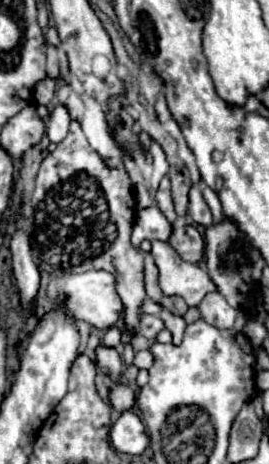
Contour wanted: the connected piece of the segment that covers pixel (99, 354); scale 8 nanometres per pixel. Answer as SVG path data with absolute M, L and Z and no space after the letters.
M98 346L96 348L96 364L98 368L116 384L122 376L122 358L114 348L106 348L106 346Z

